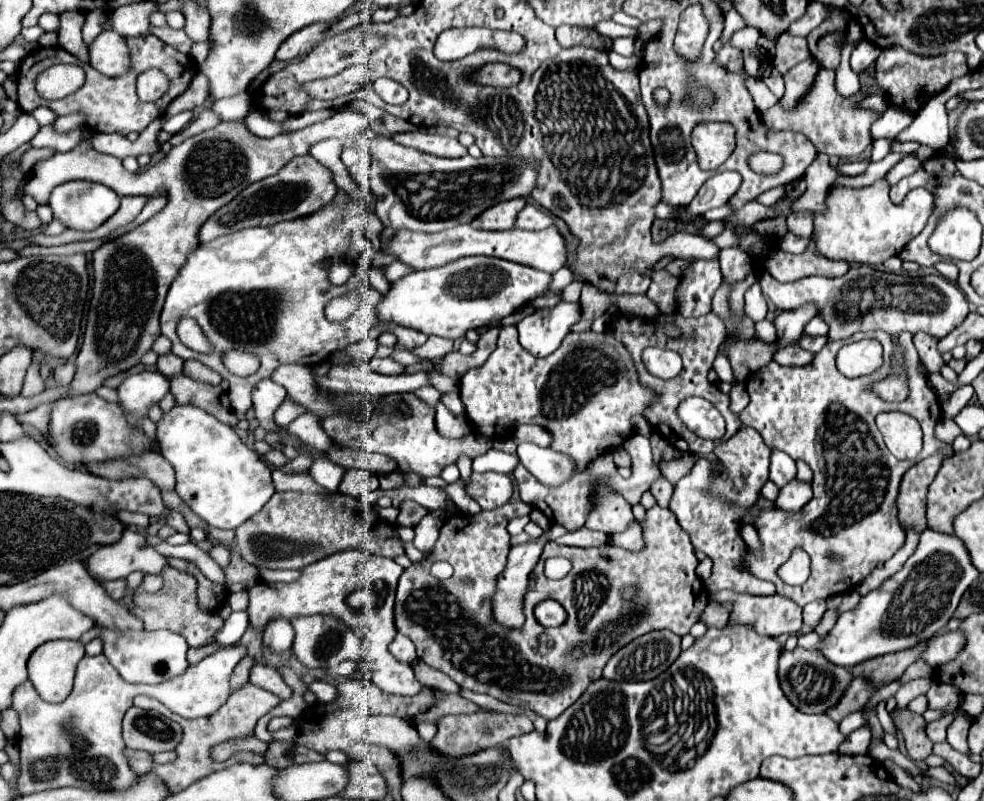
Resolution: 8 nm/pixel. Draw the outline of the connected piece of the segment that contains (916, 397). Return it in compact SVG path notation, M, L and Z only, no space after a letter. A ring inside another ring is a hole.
M883 331L855 333L853 337L849 337L845 341L826 343L823 349L815 355L813 363L805 365L805 367L783 367L783 365L777 365L775 361L771 361L765 369L759 369L757 373L753 373L753 377L749 377L749 381L745 385L751 401L739 413L741 422L745 426L755 427L769 447L787 449L787 453L803 453L803 461L813 469L813 499L801 511L793 511L793 513L783 511L779 507L763 509L755 517L755 523L753 523L755 531L761 539L761 549L751 551L747 547L745 555L741 559L741 567L747 569L749 573L753 573L753 577L757 577L757 579L765 579L765 581L775 583L779 595L793 599L801 607L811 603L811 601L817 601L817 599L829 599L833 595L853 591L853 587L857 587L875 569L877 563L889 561L895 555L895 551L905 543L905 533L901 533L901 525L897 525L897 509L895 509L895 499L897 499L897 493L899 493L899 481L901 481L907 467L911 467L913 463L929 457L939 447L943 447L943 443L933 437L933 429L941 419L939 399L937 399L935 391L931 389L931 385L927 383L927 375L919 369L919 365L921 365L919 353L917 353L911 339L913 339L913 335L907 333L907 331L901 333L899 339L897 339L901 343L901 347L905 349L905 367L907 367L907 377L909 377L909 397L903 403L889 405L889 403L883 403L879 397L875 397L873 393L867 391L867 387L873 381L877 381L877 379L881 379L883 375L889 373L893 337L889 333L883 333ZM865 337L877 339L883 345L885 363L871 377L847 379L835 365L837 351L843 345L847 345L851 341L865 339ZM887 409L909 413L913 419L917 419L921 423L923 451L919 453L919 457L915 461L899 461L887 451L887 447L881 439L881 433L875 425L875 415L881 413L881 411L887 411ZM795 549L803 549L811 557L811 575L803 585L791 587L777 577L777 567L783 565Z

